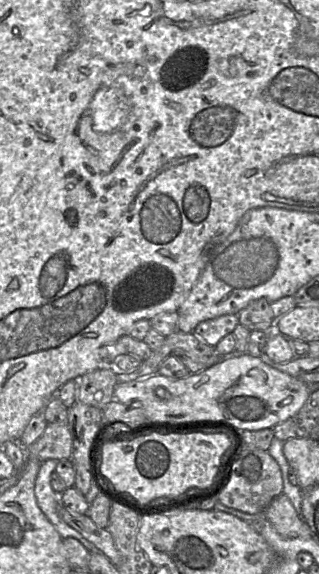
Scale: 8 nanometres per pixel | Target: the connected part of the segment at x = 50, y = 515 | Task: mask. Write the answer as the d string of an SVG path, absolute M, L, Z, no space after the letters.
M58 460L44 461L38 471L34 494L37 504L47 519L58 531L62 539L74 538L82 543L90 553L100 552L97 547L86 540L78 531L70 527L59 515L59 496L51 487L51 475L55 472Z

